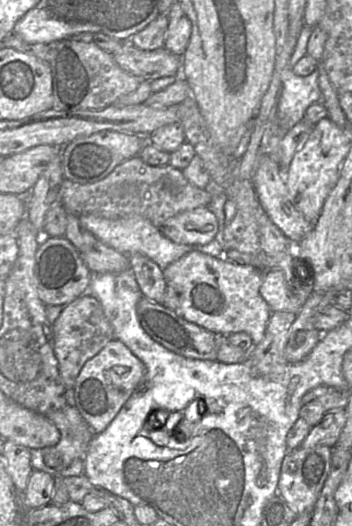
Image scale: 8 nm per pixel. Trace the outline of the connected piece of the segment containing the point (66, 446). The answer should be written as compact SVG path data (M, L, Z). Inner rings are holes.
M66 406L43 415L56 425L60 432L60 440L52 447L31 449L31 465L33 470L44 471L55 477L73 460L78 458L84 460L95 432L87 422L71 425L66 415ZM50 454L59 455L58 469L46 465L45 456Z

